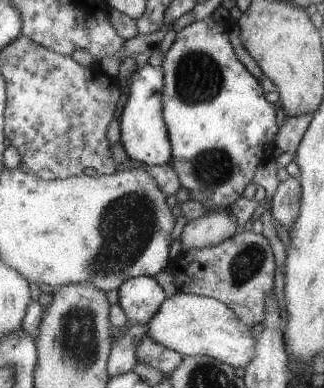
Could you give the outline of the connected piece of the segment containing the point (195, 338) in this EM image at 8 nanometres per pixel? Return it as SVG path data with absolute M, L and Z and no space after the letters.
M180 291L167 298L166 304L163 304L149 326L149 334L157 342L181 352L184 356L209 356L247 370L257 354L259 335L253 333L253 328L247 326L231 306L217 298Z

